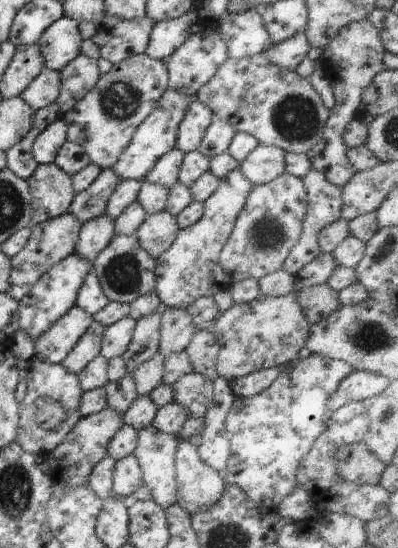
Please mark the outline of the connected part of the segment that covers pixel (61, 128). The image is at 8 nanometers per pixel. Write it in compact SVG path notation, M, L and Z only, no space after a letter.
M63 119L49 125L45 131L37 135L32 146L32 155L39 164L54 164L58 150L66 143L66 124Z

